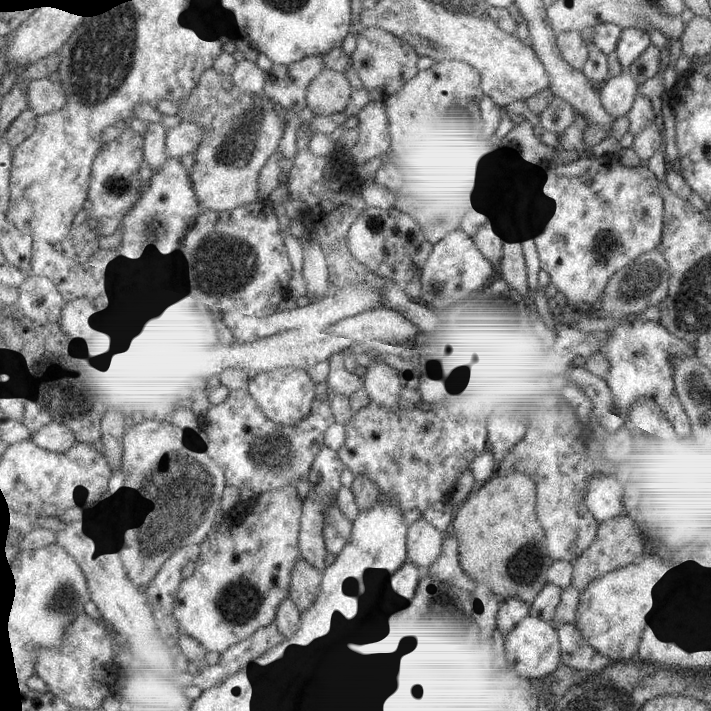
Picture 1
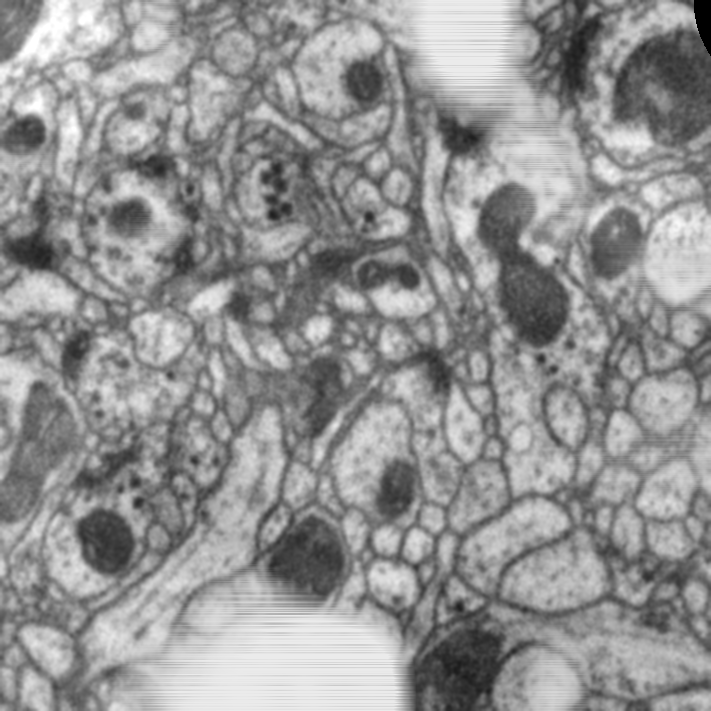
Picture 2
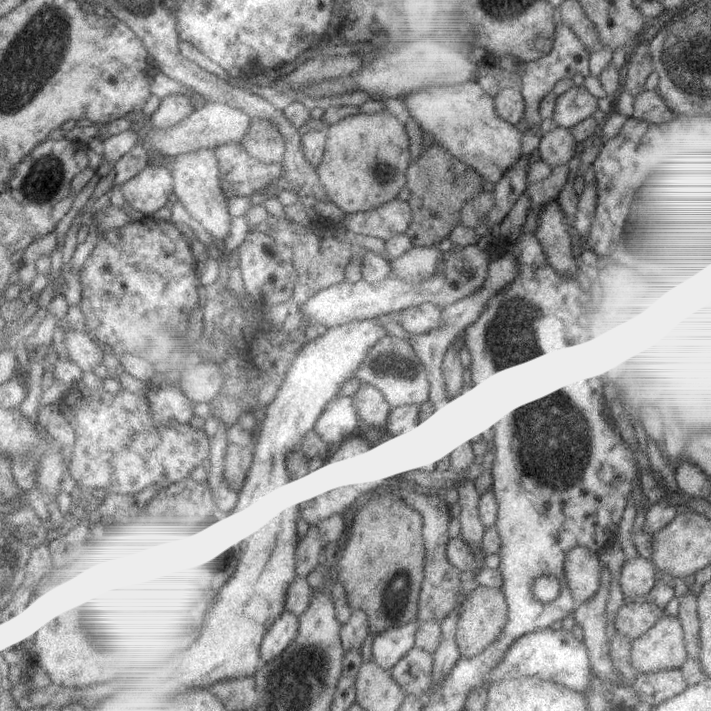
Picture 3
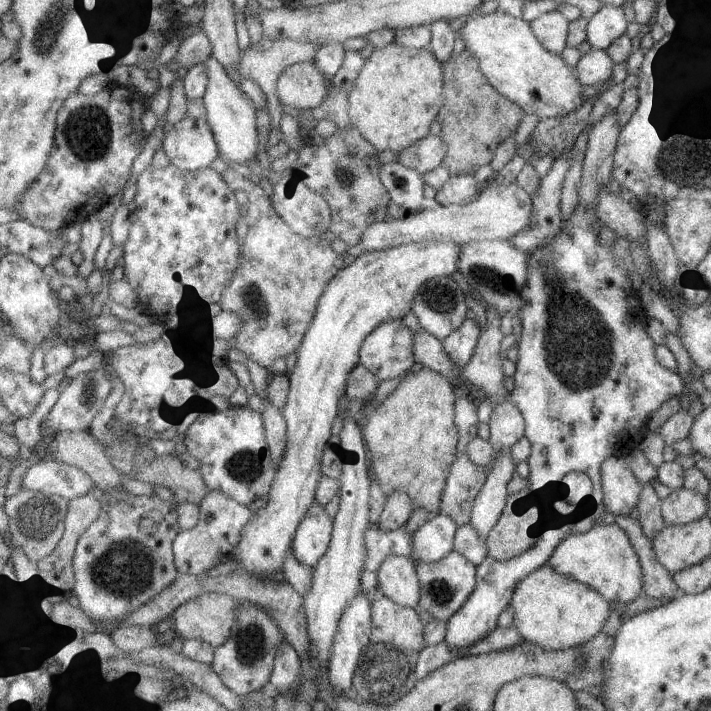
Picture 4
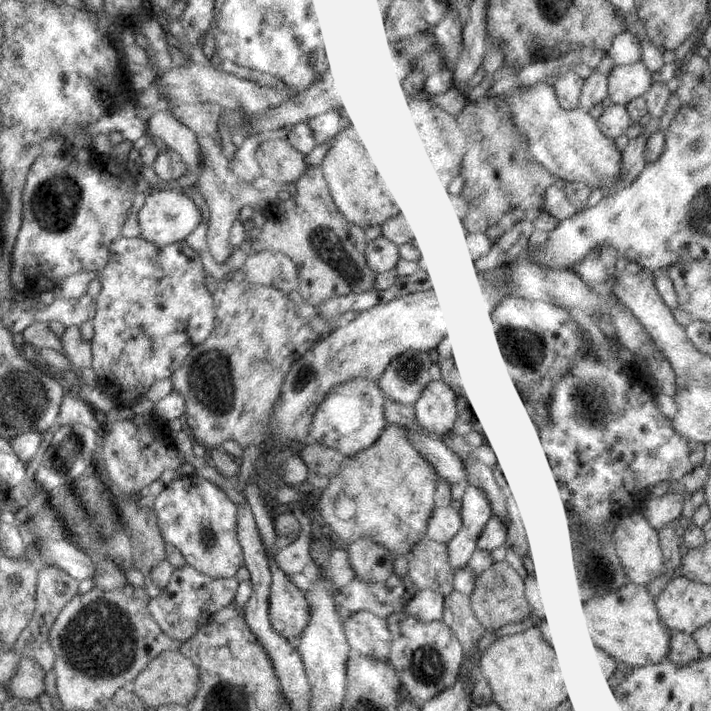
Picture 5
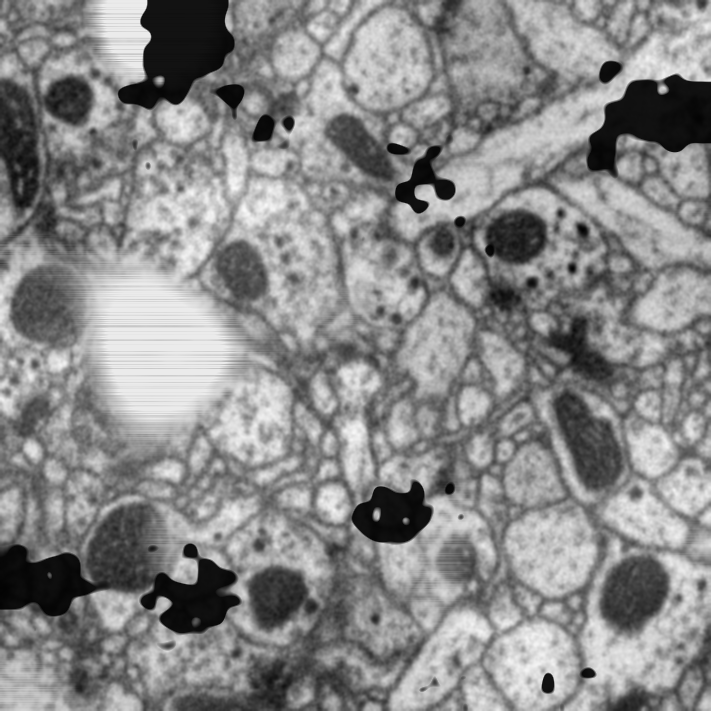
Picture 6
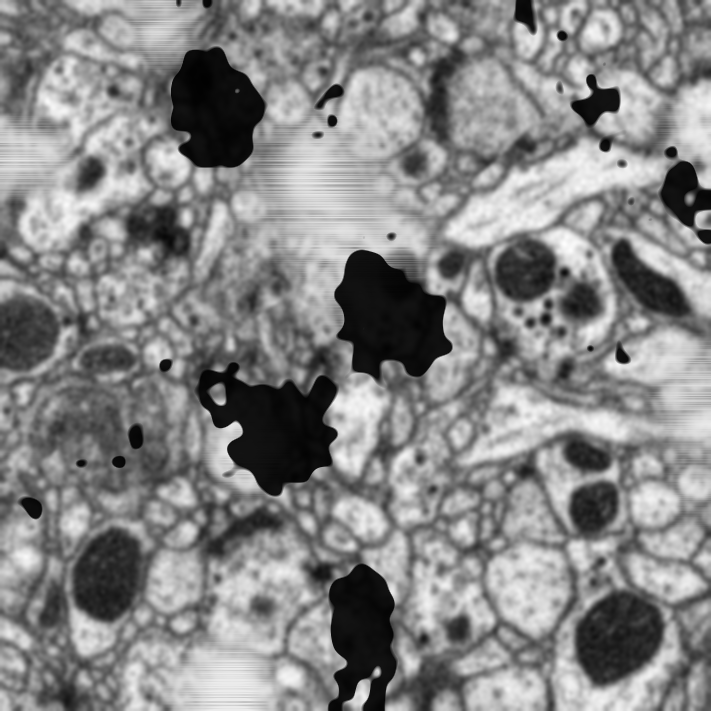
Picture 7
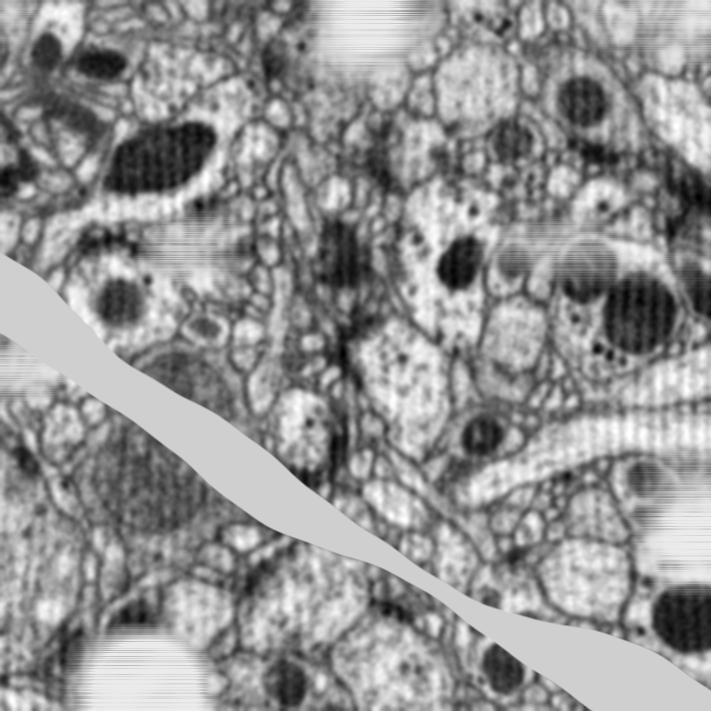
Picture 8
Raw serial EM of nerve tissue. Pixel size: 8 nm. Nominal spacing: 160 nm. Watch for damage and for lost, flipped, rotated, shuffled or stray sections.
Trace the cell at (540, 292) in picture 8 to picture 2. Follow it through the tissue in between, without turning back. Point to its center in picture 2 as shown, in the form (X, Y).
(393, 345)

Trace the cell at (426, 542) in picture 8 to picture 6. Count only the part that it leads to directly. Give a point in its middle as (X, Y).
(332, 502)

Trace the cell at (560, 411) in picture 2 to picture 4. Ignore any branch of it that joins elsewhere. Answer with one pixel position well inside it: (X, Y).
(620, 492)

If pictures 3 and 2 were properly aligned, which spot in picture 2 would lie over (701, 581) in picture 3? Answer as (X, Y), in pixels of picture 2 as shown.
(690, 429)

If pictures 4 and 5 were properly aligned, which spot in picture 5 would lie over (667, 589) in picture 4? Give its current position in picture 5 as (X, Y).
(684, 648)

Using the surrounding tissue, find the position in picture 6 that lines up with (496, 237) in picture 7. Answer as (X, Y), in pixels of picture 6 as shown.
(484, 200)

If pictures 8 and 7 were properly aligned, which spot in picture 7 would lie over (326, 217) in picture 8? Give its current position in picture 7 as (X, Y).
(236, 228)

